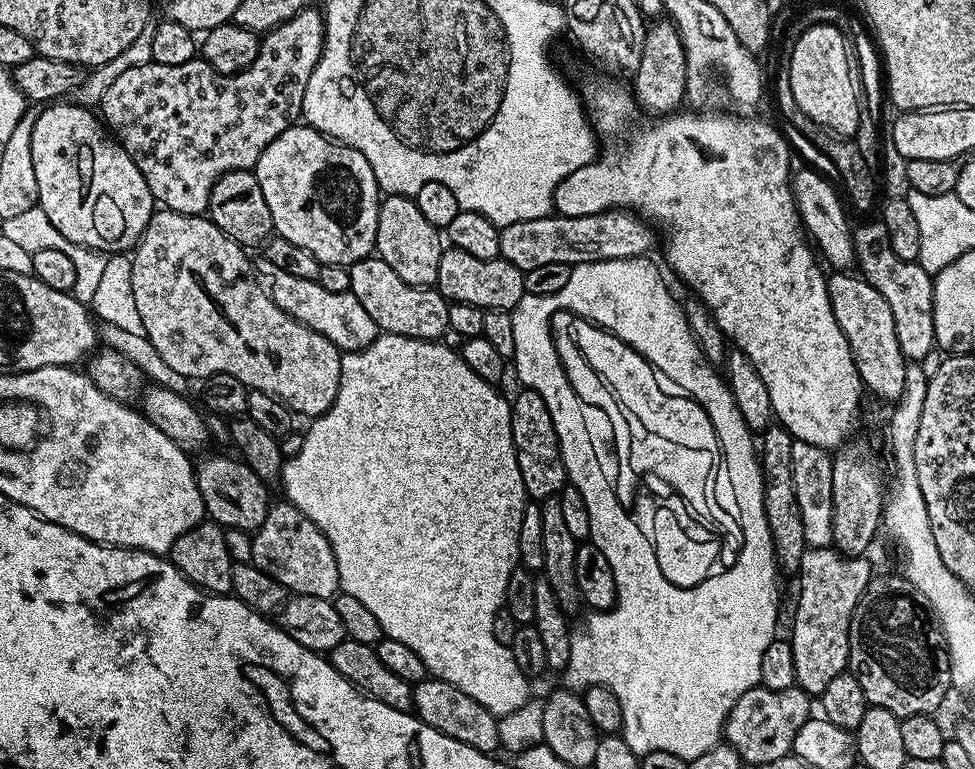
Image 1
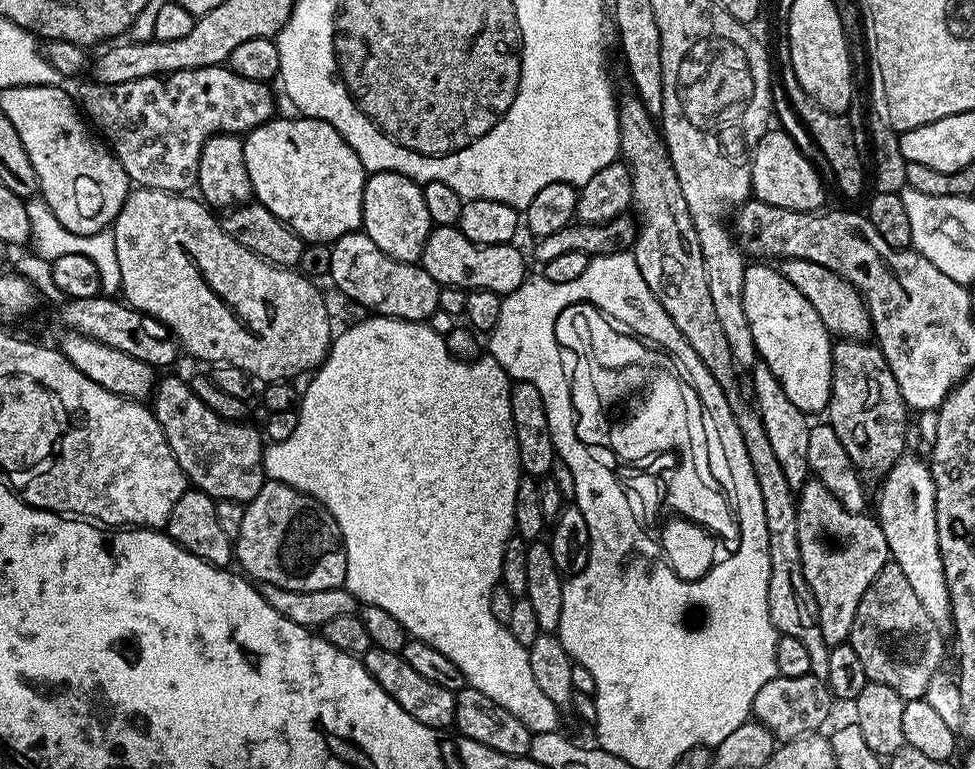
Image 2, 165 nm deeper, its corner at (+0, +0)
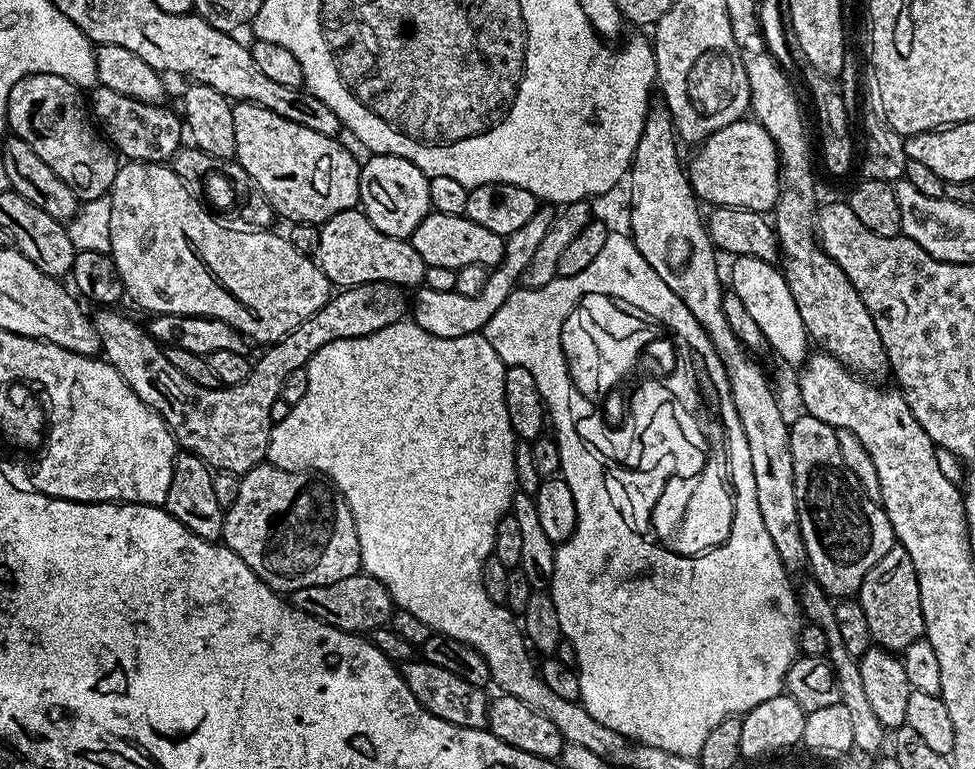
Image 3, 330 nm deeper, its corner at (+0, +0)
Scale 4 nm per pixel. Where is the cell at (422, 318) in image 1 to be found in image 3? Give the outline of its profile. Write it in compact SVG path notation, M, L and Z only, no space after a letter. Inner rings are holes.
M359 207L342 210L320 225L318 250L314 256L329 284L337 289L353 288L366 282L390 282L412 290L424 282L426 265L418 258L418 250L414 250L411 239L399 240L382 234Z

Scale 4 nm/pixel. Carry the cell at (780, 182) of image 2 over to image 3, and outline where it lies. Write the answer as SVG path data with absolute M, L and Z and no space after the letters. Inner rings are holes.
M755 119L736 120L730 126L710 134L710 138L706 138L698 150L693 152L696 153L692 161L689 159L686 164L688 180L701 201L709 200L712 206L745 208L761 214L771 213L775 209L776 197L780 194L780 156L776 153L768 131L757 124Z

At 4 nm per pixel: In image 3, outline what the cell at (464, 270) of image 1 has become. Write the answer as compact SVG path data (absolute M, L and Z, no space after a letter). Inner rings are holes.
M432 210L412 231L414 250L418 250L418 258L426 266L446 266L458 269L462 266L482 266L489 270L504 261L505 237L494 234L494 230L486 230L486 226L478 226L478 222L470 222L466 215L442 214Z

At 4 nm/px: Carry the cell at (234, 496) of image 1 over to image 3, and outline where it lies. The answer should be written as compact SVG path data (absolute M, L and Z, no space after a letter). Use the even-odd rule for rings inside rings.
M366 282L353 288L339 289L324 303L322 310L306 318L306 322L299 324L289 336L284 336L276 344L265 347L261 351L264 353L258 358L255 357L252 373L248 375L246 382L218 388L198 386L190 382L186 374L174 370L174 366L170 366L170 358L166 358L164 348L148 335L145 325L135 324L130 317L116 312L120 310L115 307L101 307L97 311L100 313L95 313L94 323L100 335L103 359L107 360L110 366L114 366L118 374L122 374L126 386L130 386L130 390L134 390L134 394L138 394L138 398L142 398L142 402L150 406L150 410L154 410L164 419L177 445L183 451L202 458L202 462L206 462L209 468L218 472L232 472L241 477L254 466L265 463L273 426L270 420L270 406L275 399L280 398L282 382L286 382L286 374L305 367L308 359L330 342L338 342L346 338L362 338L366 334L374 334L374 330L386 330L386 326L394 326L398 321L405 319L410 312L410 300L409 297L404 296L407 296L405 289L390 282Z

